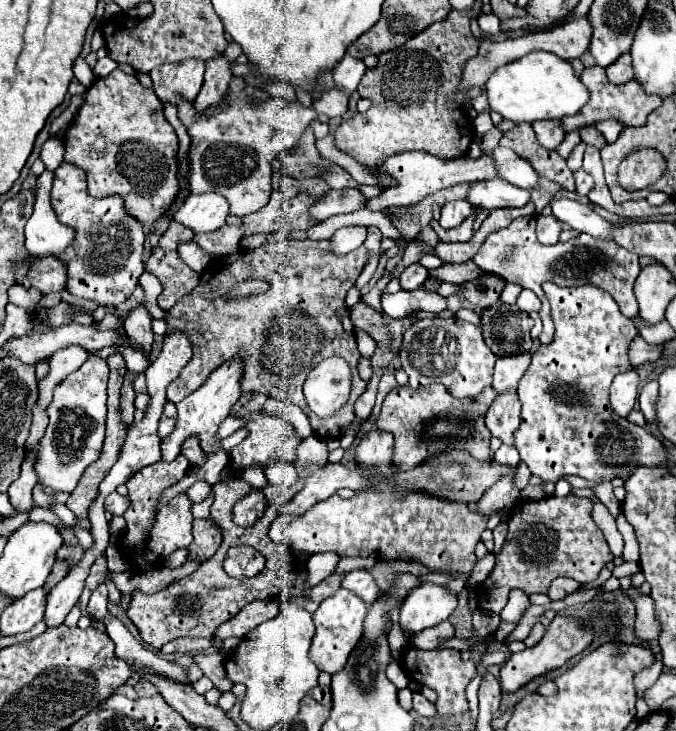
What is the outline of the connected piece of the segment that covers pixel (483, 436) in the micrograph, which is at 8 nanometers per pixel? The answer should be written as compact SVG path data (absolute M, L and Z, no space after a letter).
M440 383L426 385L422 389L396 387L392 389L378 415L378 429L390 431L394 435L394 467L398 471L410 471L422 465L426 459L448 453L448 451L464 451L474 459L490 459L490 431L484 425L484 417L488 407L494 403L496 391L486 387L478 397L456 399L448 393L448 389Z

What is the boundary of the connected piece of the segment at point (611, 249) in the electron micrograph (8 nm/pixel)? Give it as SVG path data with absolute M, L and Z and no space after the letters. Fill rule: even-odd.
M524 216L514 219L506 229L494 231L490 237L486 237L486 241L480 245L480 251L474 255L472 261L482 271L496 273L504 281L518 283L520 287L530 289L530 291L534 291L538 295L538 299L542 301L542 309L538 311L543 324L540 341L544 345L548 345L550 341L553 341L555 333L550 304L545 293L542 293L542 287L540 287L544 281L552 281L552 283L556 283L560 287L578 287L578 285L586 285L586 283L598 285L600 289L608 291L614 297L620 311L628 319L636 317L634 281L636 281L636 265L640 265L638 255L630 253L628 249L622 249L620 245L614 245L614 241L596 239L596 237L590 237L590 235L578 235L578 237L566 241L566 243L556 243L552 247L546 247L546 245L540 245L540 241L536 237L535 218ZM496 239L502 239L502 247L508 249L506 259L500 259L496 255ZM512 245L516 245L514 253L510 251Z

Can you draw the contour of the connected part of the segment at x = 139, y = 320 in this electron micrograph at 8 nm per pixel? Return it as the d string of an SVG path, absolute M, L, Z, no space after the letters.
M138 305L134 307L126 321L124 321L124 329L126 333L130 335L130 339L140 345L144 349L144 355L146 355L146 349L150 349L152 345L152 339L154 339L154 333L152 333L152 321L154 317L150 315L150 311L144 307L144 305Z

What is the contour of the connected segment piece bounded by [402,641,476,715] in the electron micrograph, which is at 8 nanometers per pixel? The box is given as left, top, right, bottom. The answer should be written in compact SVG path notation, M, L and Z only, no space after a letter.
M410 641L404 649L404 655L402 655L402 669L412 681L416 681L420 685L426 685L426 687L434 689L436 693L440 693L438 703L436 703L438 715L460 715L460 713L468 711L466 688L468 681L476 675L476 663L472 659L462 661L460 651L454 651L454 649L420 651Z

